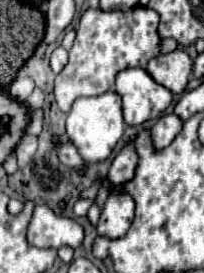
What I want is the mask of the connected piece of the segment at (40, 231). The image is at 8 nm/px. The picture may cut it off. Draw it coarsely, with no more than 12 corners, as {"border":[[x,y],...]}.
{"border":[[36,205],[26,229],[34,247],[78,247],[74,219]]}

